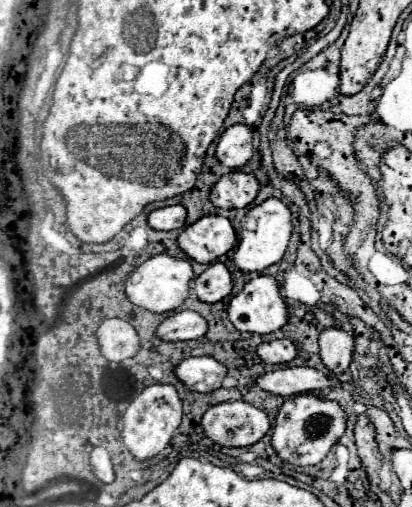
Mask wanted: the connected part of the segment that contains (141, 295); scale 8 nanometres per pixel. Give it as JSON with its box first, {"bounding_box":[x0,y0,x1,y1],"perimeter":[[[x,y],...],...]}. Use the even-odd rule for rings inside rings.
{"bounding_box":[126,255,194,313],"perimeter":[[[156,255],[144,261],[140,267],[136,267],[130,277],[126,279],[126,295],[130,303],[152,311],[152,313],[168,313],[180,307],[186,297],[190,295],[190,281],[194,277],[192,265],[186,259],[170,257],[170,255]]]}

